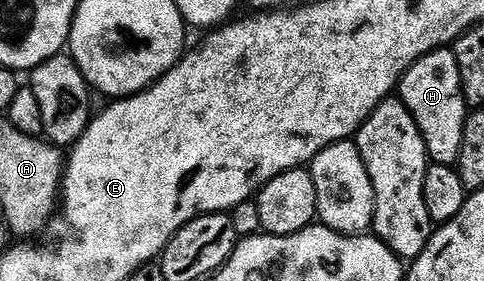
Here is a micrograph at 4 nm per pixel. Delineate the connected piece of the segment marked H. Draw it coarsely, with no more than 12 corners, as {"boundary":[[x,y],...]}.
{"boundary":[[453,48],[421,57],[396,93],[427,158],[454,165],[468,106]]}

